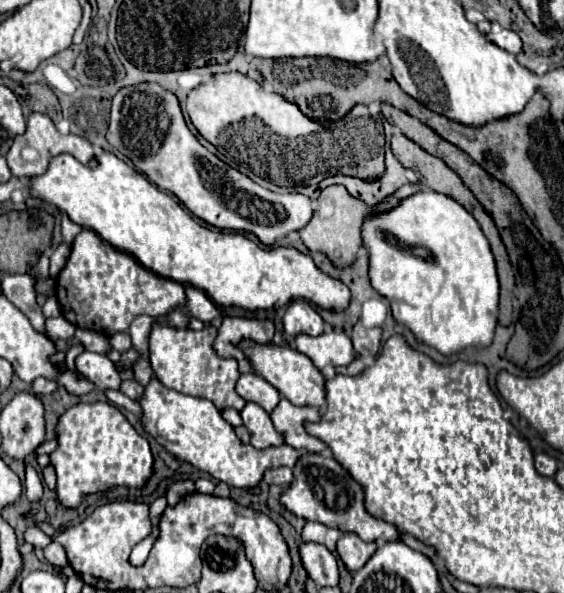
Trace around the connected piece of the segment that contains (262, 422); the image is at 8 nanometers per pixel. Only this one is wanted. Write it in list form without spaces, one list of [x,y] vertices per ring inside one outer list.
[[[248,402],[246,408],[240,412],[244,426],[250,430],[252,436],[252,446],[254,448],[268,448],[268,446],[280,446],[284,442],[284,436],[276,432],[272,426],[270,416],[258,406]]]

